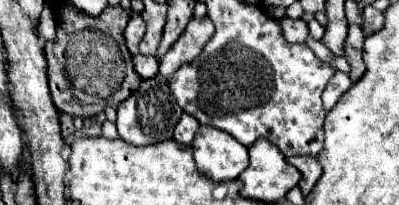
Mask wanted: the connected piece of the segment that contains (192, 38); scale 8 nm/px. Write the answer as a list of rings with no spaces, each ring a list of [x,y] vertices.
[[[193,16],[189,20],[185,32],[179,36],[179,40],[161,58],[159,74],[163,78],[169,78],[181,64],[193,62],[201,54],[203,44],[207,44],[213,34],[215,34],[215,26],[213,26],[213,22],[207,16],[205,18]]]

